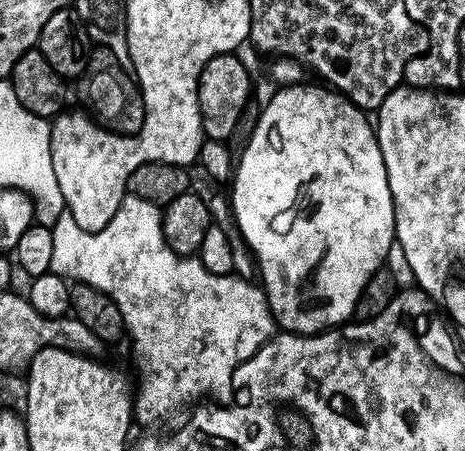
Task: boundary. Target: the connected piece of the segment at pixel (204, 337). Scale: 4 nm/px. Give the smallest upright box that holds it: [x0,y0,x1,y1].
[50,193,276,423]

